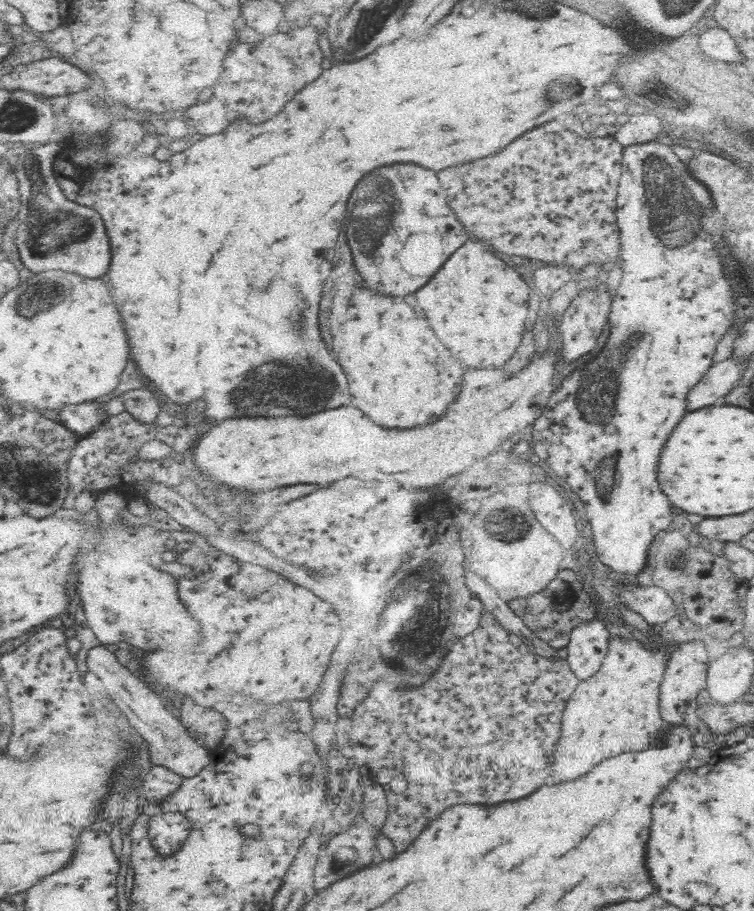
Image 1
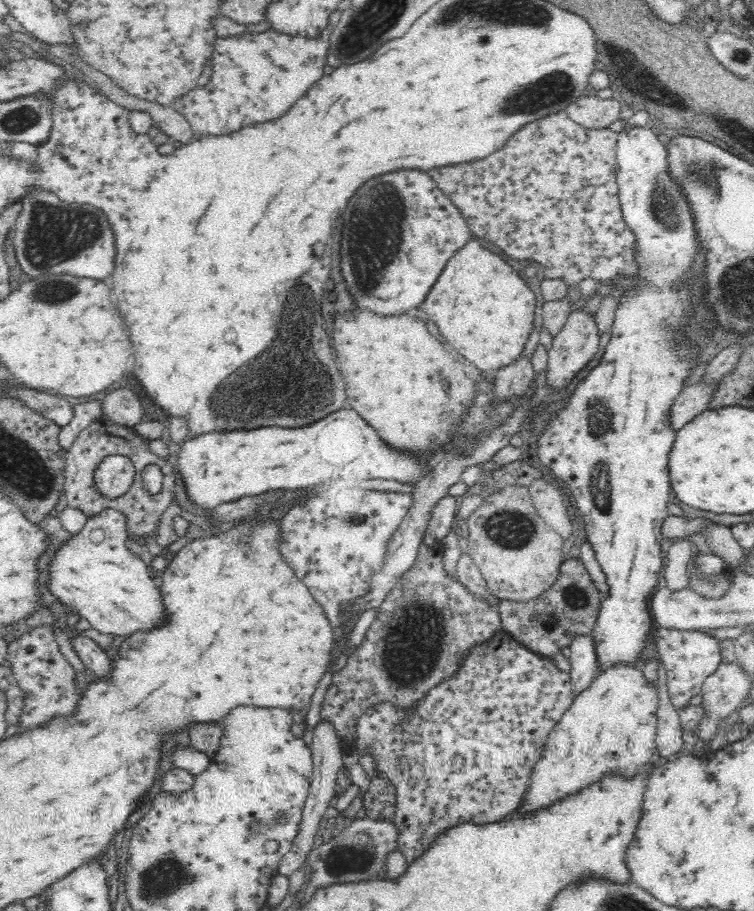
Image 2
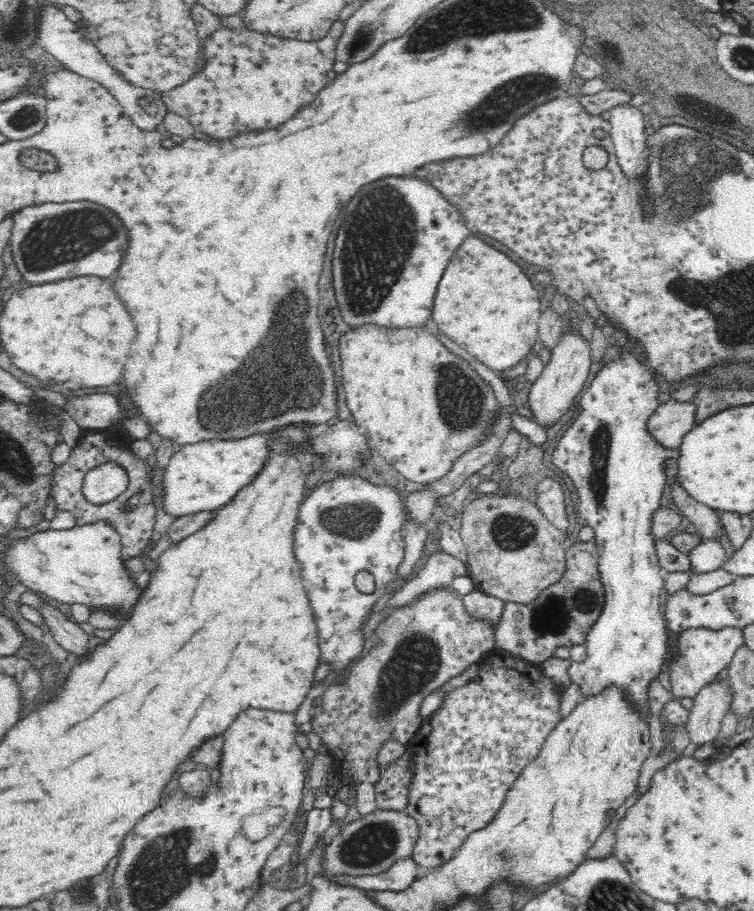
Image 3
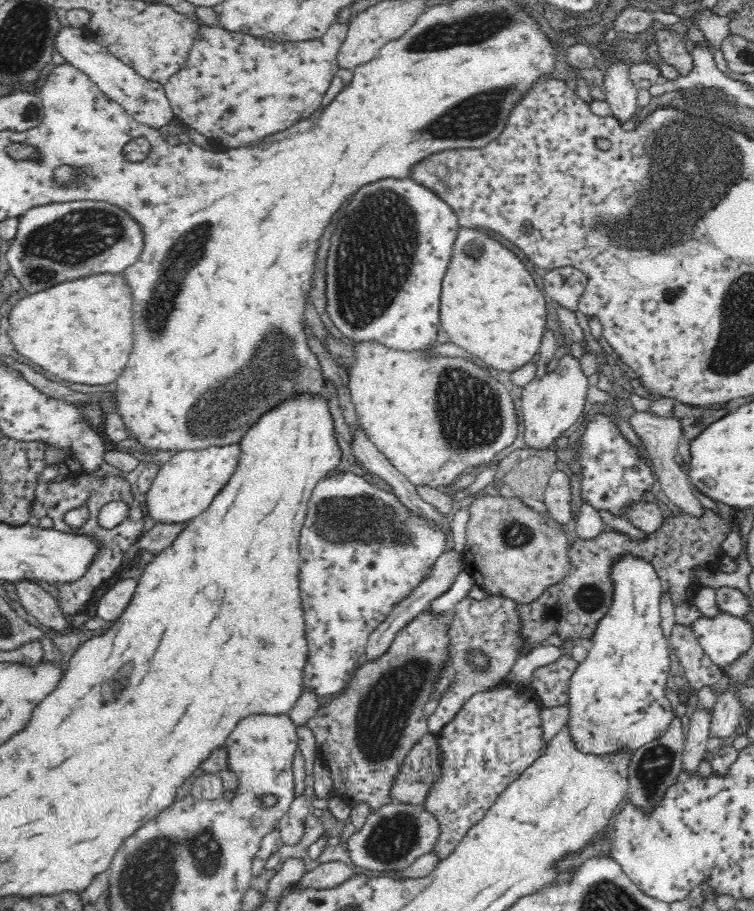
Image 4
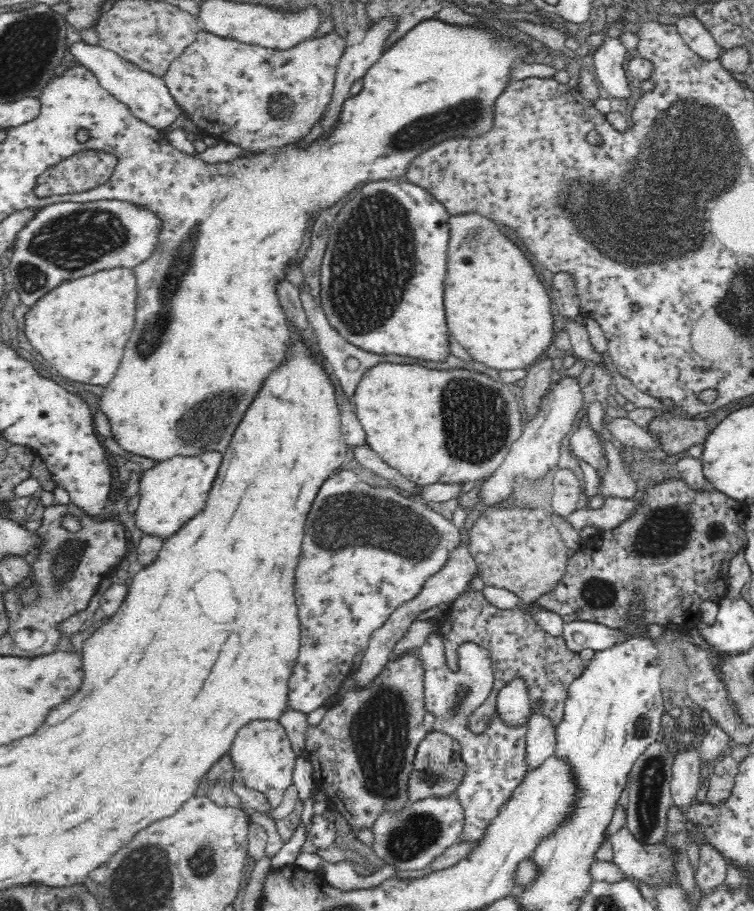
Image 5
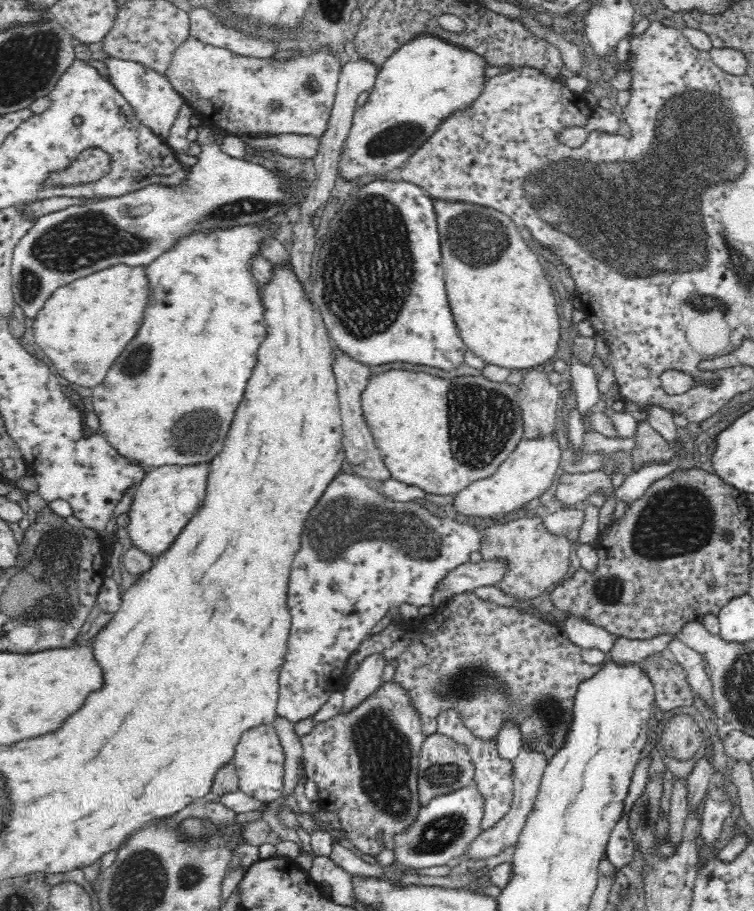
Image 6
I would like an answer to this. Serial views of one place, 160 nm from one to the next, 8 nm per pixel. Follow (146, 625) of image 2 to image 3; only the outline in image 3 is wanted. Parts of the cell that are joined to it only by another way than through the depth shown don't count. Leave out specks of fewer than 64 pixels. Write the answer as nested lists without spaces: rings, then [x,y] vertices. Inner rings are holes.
[[[108,519],[92,524],[83,524],[70,530],[40,531],[29,537],[17,537],[16,542],[7,548],[5,545],[4,566],[12,576],[29,589],[42,592],[44,596],[57,600],[60,604],[84,604],[91,613],[110,613],[116,615],[123,623],[130,619],[143,598],[145,590],[134,580],[124,564],[122,556],[121,536],[116,527]]]

